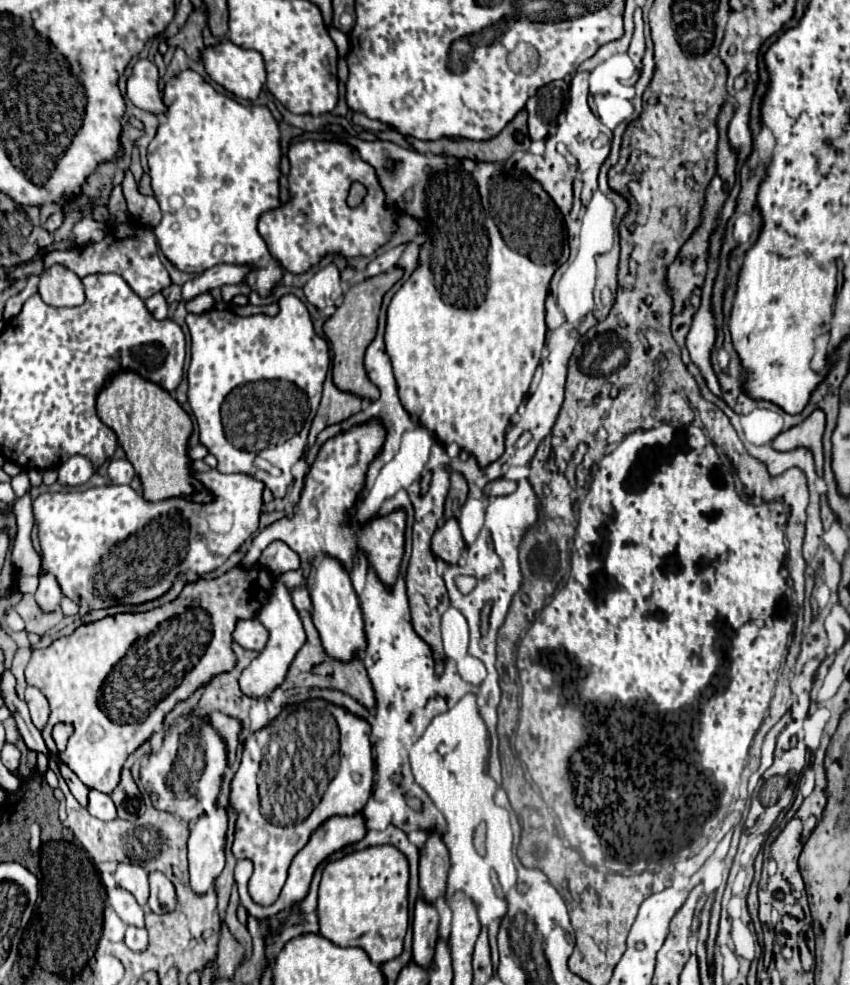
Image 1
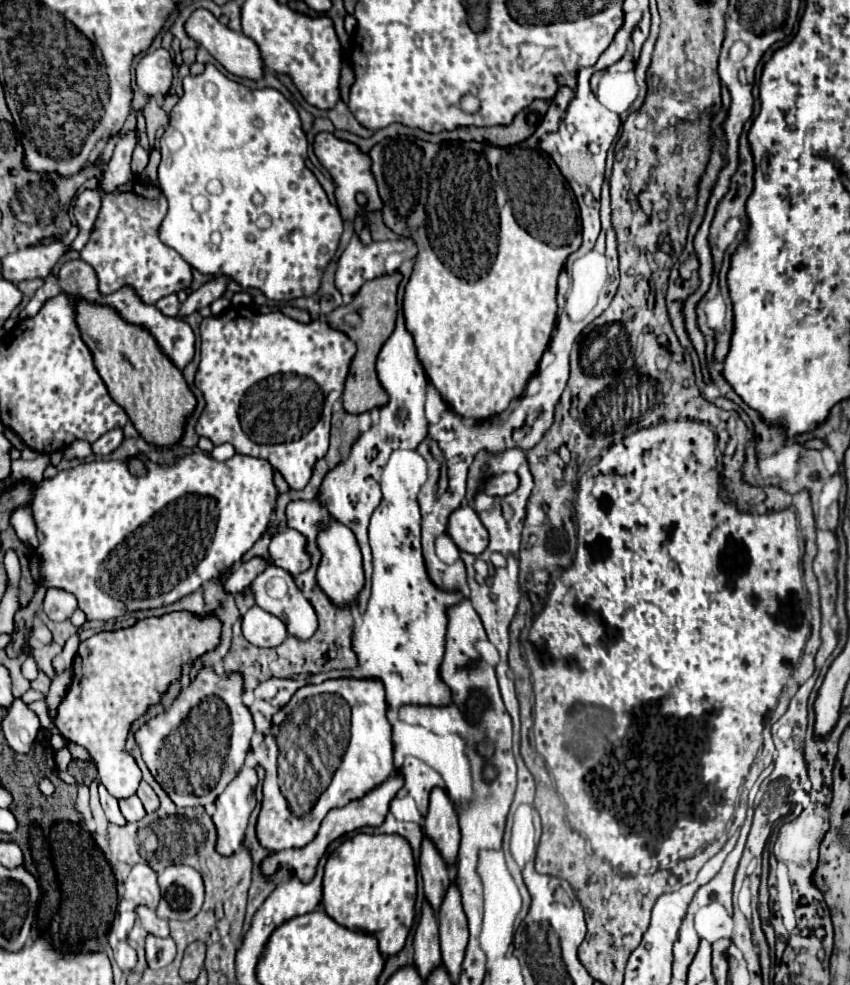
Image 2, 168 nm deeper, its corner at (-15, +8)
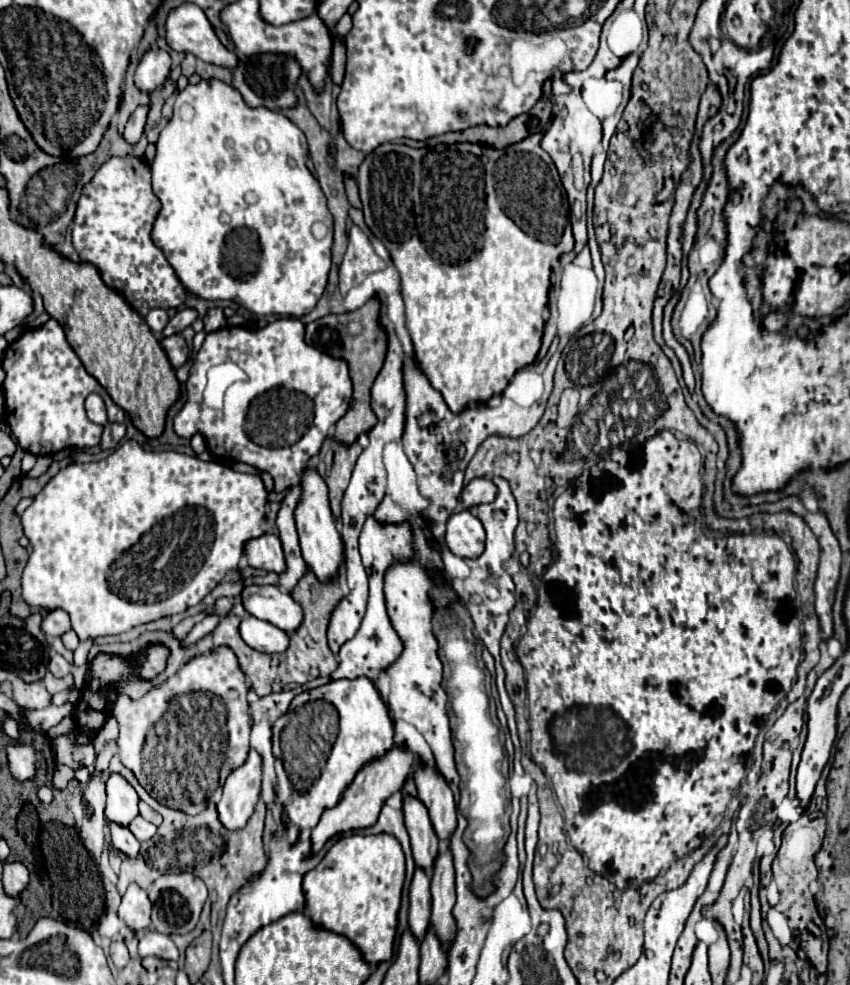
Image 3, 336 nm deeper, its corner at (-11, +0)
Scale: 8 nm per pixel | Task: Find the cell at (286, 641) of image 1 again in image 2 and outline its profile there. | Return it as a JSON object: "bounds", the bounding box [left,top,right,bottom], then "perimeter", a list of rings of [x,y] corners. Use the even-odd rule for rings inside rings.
{"bounds":[250,565,318,641],"perimeter":[[[270,565],[270,567],[264,569],[264,573],[260,573],[254,579],[250,589],[254,593],[256,605],[260,605],[262,609],[270,611],[272,615],[276,615],[278,619],[282,619],[286,623],[290,637],[306,641],[316,633],[316,629],[318,629],[316,611],[312,609],[310,601],[302,595],[302,591],[296,587],[294,577],[288,571],[276,567],[276,565]],[[270,577],[280,577],[280,579],[286,581],[288,591],[286,591],[284,597],[274,599],[274,597],[268,595],[266,583],[270,581]]]}

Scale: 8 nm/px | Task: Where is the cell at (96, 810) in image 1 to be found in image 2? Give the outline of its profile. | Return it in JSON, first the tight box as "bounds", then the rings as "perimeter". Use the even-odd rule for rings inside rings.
{"bounds":[118,795,146,821],"perimeter":[[[136,795],[120,799],[118,803],[120,803],[120,811],[126,817],[126,821],[140,821],[146,815],[146,811],[144,811],[144,807]]]}

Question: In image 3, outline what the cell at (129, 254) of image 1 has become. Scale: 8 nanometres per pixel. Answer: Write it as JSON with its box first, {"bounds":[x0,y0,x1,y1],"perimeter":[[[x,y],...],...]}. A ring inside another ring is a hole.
{"bounds":[72,155,186,317],"perimeter":[[[124,155],[124,157],[110,157],[96,171],[92,181],[84,185],[72,225],[72,245],[80,255],[80,259],[96,265],[102,273],[104,283],[122,293],[142,317],[154,307],[176,309],[186,301],[186,289],[180,285],[174,269],[168,265],[166,257],[160,253],[160,249],[156,249],[156,245],[150,239],[150,231],[158,213],[160,213],[160,201],[150,187],[150,163],[134,155]]]}

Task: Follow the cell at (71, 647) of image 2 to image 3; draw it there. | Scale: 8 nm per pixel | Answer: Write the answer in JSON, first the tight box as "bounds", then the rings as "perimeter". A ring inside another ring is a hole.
{"bounds":[20,441,268,641],"perimeter":[[[126,441],[102,461],[78,463],[78,465],[68,465],[66,469],[60,469],[44,485],[44,489],[32,499],[32,505],[22,513],[20,519],[22,519],[24,535],[32,545],[30,559],[22,573],[22,597],[32,609],[42,609],[42,611],[64,609],[70,615],[72,629],[76,631],[80,641],[86,641],[88,637],[100,637],[100,635],[120,635],[136,625],[150,623],[174,613],[184,613],[188,607],[198,605],[226,577],[228,571],[238,569],[238,563],[244,553],[244,543],[262,535],[260,525],[264,519],[266,501],[268,501],[268,493],[258,475],[240,473],[240,471],[234,471],[232,467],[226,467],[214,461],[200,461],[198,457],[176,453],[176,451],[162,451],[162,453],[144,451],[136,441]]]}

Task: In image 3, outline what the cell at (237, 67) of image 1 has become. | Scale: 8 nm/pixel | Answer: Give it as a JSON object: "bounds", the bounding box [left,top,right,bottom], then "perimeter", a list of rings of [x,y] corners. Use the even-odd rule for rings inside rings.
{"bounds":[164,3,238,69],"perimeter":[[[182,3],[182,5],[174,7],[174,9],[170,9],[170,13],[168,13],[168,17],[166,17],[164,29],[166,29],[166,43],[168,43],[174,51],[192,53],[192,55],[196,55],[198,59],[202,59],[202,61],[206,61],[206,63],[220,65],[220,67],[230,67],[230,69],[234,69],[236,63],[238,63],[236,55],[234,55],[232,51],[228,51],[228,49],[218,41],[218,37],[216,37],[214,29],[212,29],[210,21],[206,19],[204,11],[202,11],[198,5],[194,5],[194,3]]]}

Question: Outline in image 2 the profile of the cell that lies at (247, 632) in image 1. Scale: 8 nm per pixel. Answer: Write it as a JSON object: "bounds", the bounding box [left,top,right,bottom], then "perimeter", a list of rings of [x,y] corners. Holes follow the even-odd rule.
{"bounds":[242,605,288,647],"perimeter":[[[258,605],[250,607],[242,617],[242,633],[252,645],[258,647],[276,647],[288,637],[286,625],[276,615],[260,609]]]}

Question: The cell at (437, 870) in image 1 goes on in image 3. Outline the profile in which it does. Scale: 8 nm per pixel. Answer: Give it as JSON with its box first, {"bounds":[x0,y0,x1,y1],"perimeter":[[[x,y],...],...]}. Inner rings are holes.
{"bounds":[412,769,456,843],"perimeter":[[[416,769],[412,781],[416,781],[418,799],[426,805],[438,839],[446,843],[456,829],[456,801],[450,785],[438,769]]]}

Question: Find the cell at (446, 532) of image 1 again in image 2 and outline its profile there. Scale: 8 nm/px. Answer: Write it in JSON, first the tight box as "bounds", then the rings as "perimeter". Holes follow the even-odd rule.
{"bounds":[446,505,488,555],"perimeter":[[[470,505],[458,507],[450,515],[446,533],[460,551],[466,551],[470,555],[480,555],[488,545],[488,531]]]}

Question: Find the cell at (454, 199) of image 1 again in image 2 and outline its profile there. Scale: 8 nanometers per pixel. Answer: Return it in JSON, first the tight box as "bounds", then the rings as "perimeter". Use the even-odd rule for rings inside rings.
{"bounds":[368,135,582,421],"perimeter":[[[404,135],[404,137],[390,137],[390,139],[376,143],[368,155],[372,157],[372,173],[378,181],[378,191],[384,201],[382,215],[384,215],[386,225],[394,233],[412,237],[414,243],[418,245],[414,271],[406,285],[406,295],[404,295],[404,321],[406,321],[406,329],[414,337],[416,357],[428,381],[436,387],[442,401],[454,413],[458,413],[464,419],[476,419],[476,421],[492,419],[500,415],[502,411],[506,411],[510,403],[516,401],[524,393],[530,377],[538,369],[542,353],[548,349],[548,343],[552,339],[552,331],[556,327],[556,311],[558,311],[556,281],[558,281],[558,275],[568,255],[572,255],[582,243],[582,225],[580,225],[580,215],[578,215],[574,193],[568,181],[558,171],[556,163],[550,159],[550,155],[544,153],[538,147],[538,143],[532,145],[532,141],[520,143],[508,149],[500,149],[500,147],[492,147],[488,143],[476,143],[476,141],[468,141],[468,143],[452,141],[452,143],[434,145],[428,141]]]}

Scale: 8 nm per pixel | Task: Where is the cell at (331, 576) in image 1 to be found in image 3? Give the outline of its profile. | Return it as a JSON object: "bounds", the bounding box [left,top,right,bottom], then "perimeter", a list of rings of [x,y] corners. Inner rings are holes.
{"bounds":[294,467,342,581],"perimeter":[[[308,467],[302,473],[302,495],[294,509],[294,519],[300,535],[304,561],[316,573],[316,577],[320,577],[320,581],[328,581],[330,577],[334,577],[334,573],[338,573],[338,567],[342,561],[342,539],[340,539],[340,533],[336,531],[336,523],[332,517],[328,487],[314,467]]]}

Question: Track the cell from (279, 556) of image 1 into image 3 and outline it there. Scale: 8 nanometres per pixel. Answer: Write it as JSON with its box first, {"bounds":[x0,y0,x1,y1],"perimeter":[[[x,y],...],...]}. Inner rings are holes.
{"bounds":[244,535,286,573],"perimeter":[[[260,535],[244,545],[246,561],[252,569],[282,573],[286,569],[282,543],[276,535]]]}

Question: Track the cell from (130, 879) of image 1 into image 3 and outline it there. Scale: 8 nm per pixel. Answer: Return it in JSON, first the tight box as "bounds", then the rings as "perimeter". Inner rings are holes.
{"bounds":[118,883,152,933],"perimeter":[[[132,883],[126,891],[126,895],[122,897],[118,915],[132,931],[142,933],[150,927],[150,909],[152,909],[152,903],[150,903],[146,891],[140,889],[136,883]]]}

